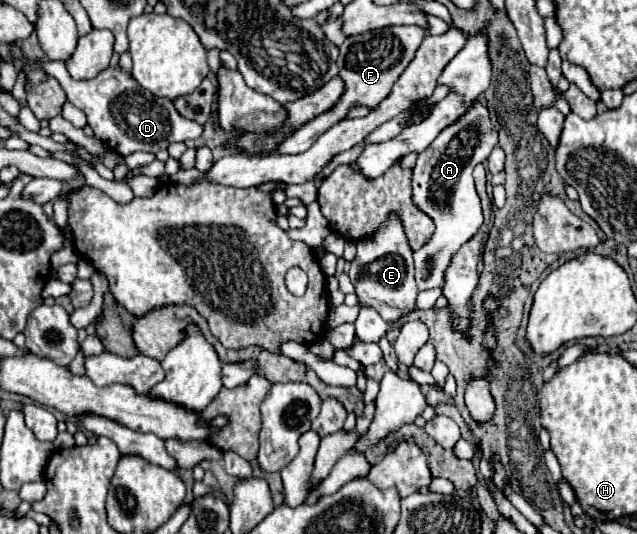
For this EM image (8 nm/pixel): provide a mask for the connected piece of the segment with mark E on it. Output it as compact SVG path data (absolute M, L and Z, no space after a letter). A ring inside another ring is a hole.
M391 213L391 219L379 229L379 233L373 233L371 237L365 237L357 243L357 257L351 261L349 277L355 285L358 304L355 306L339 305L330 308L325 324L325 335L343 324L353 323L361 305L371 305L377 309L377 313L385 321L397 321L399 317L411 313L415 309L417 299L417 285L413 279L413 257L411 249L407 245L403 227L399 225L397 217Z

